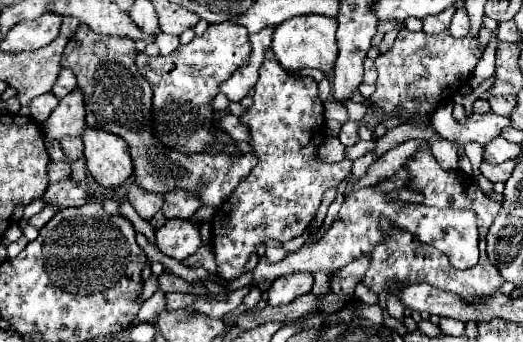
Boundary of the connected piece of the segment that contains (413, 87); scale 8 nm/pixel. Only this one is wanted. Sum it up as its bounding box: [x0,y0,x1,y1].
[370,27,482,125]

